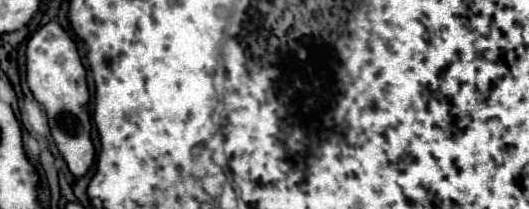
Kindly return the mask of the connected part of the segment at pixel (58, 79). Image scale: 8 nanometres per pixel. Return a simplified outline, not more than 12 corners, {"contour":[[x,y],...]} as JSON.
{"contour":[[49,22],[27,42],[27,84],[73,176],[95,162],[77,44]]}

